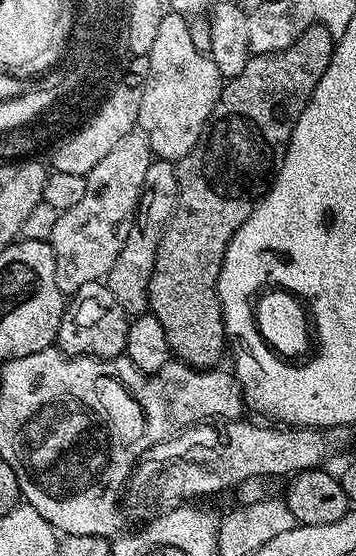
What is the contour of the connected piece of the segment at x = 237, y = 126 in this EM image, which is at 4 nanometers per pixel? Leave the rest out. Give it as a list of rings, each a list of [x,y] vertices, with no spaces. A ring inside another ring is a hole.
[[[314,25],[287,49],[270,51],[267,55],[254,55],[247,61],[249,67],[232,87],[225,92],[213,122],[205,124],[199,141],[183,158],[176,160],[179,197],[173,216],[165,227],[155,253],[155,269],[151,273],[148,310],[163,325],[167,333],[167,345],[172,358],[193,367],[196,371],[212,371],[224,355],[227,355],[227,336],[223,309],[217,292],[219,273],[223,269],[223,257],[231,237],[251,217],[255,204],[269,191],[273,179],[283,165],[295,121],[313,95],[319,77],[327,73],[327,65],[333,56],[334,36],[326,27]]]

